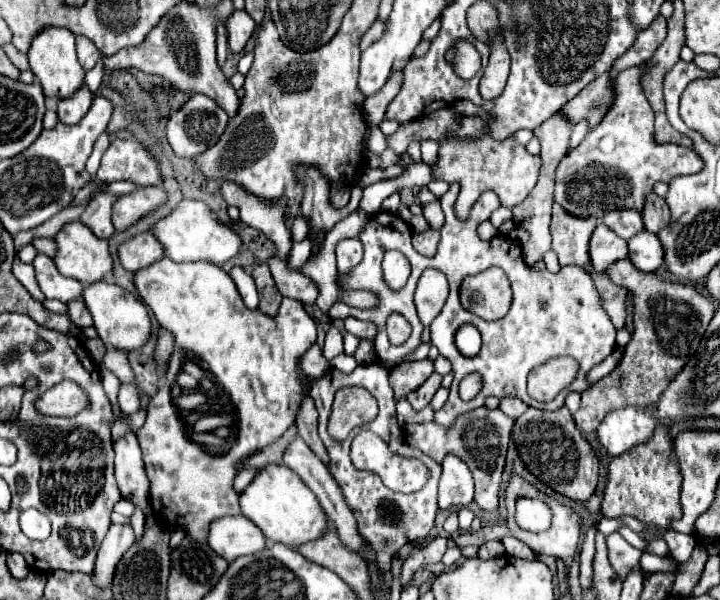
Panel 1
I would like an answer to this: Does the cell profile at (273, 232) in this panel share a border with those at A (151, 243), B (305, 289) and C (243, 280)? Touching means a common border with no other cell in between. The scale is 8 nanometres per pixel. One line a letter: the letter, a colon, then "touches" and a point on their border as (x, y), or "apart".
A: apart
B: touches (280, 259)
C: apart

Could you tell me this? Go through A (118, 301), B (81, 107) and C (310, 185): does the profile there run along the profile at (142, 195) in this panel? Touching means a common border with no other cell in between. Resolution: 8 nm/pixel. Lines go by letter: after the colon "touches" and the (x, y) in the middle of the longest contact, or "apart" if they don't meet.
A: apart
B: apart
C: apart

